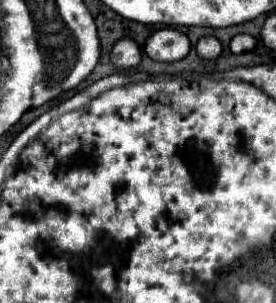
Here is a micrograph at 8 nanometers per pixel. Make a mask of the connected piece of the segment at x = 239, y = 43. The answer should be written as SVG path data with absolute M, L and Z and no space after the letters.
M236 34L230 42L230 50L232 54L244 54L244 52L250 52L256 46L256 42L258 40L250 34Z

